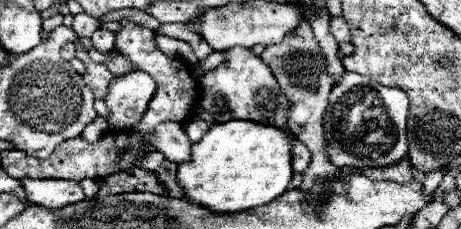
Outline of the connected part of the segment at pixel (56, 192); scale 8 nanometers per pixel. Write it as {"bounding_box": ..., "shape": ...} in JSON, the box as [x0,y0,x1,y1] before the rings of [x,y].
{"bounding_box":[22,179,86,209],"shape":[[[22,179],[24,191],[30,203],[48,207],[48,209],[62,209],[66,205],[82,201],[86,195],[80,183],[62,181],[62,179]]]}

